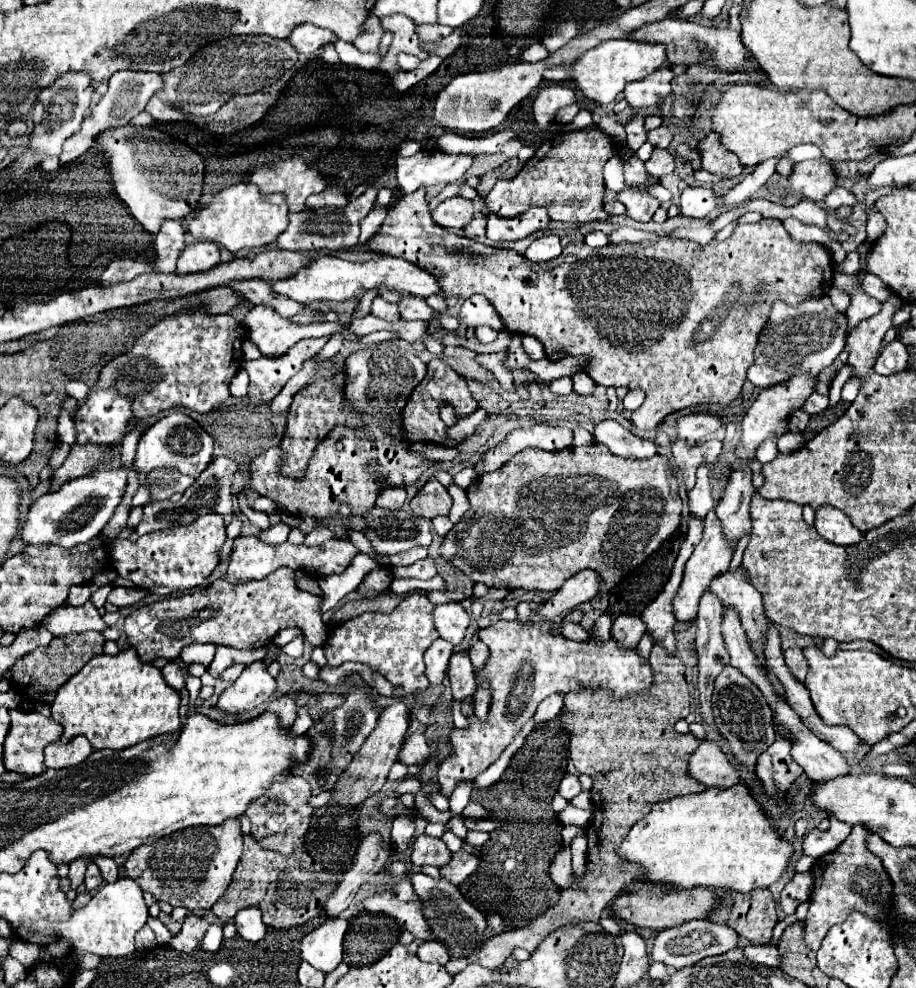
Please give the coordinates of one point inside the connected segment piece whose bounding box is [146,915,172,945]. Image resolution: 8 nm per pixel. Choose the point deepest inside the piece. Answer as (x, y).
(163, 936)

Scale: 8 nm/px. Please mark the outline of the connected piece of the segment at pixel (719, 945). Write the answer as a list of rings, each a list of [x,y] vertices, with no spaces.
[[[689,920],[681,926],[673,926],[673,928],[657,932],[651,956],[655,962],[663,962],[667,968],[683,970],[687,966],[697,964],[699,960],[703,960],[707,956],[723,954],[723,952],[735,948],[735,944],[737,944],[737,934],[731,928],[715,924],[715,922],[707,922],[707,920]]]

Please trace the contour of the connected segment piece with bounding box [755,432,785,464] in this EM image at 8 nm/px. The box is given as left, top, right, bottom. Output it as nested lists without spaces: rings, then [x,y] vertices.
[[[779,432],[777,436],[771,436],[771,438],[765,440],[763,444],[759,444],[759,448],[757,448],[757,452],[755,452],[755,458],[757,458],[761,464],[771,462],[771,460],[779,454],[779,450],[777,450],[777,442],[779,442],[779,438],[781,438],[783,434],[785,434],[785,432]]]

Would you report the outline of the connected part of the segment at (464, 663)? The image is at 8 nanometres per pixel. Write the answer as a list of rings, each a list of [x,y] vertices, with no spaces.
[[[469,648],[455,652],[449,660],[449,670],[447,670],[453,698],[463,700],[469,698],[476,692],[475,680],[473,680],[473,666],[469,660]]]

